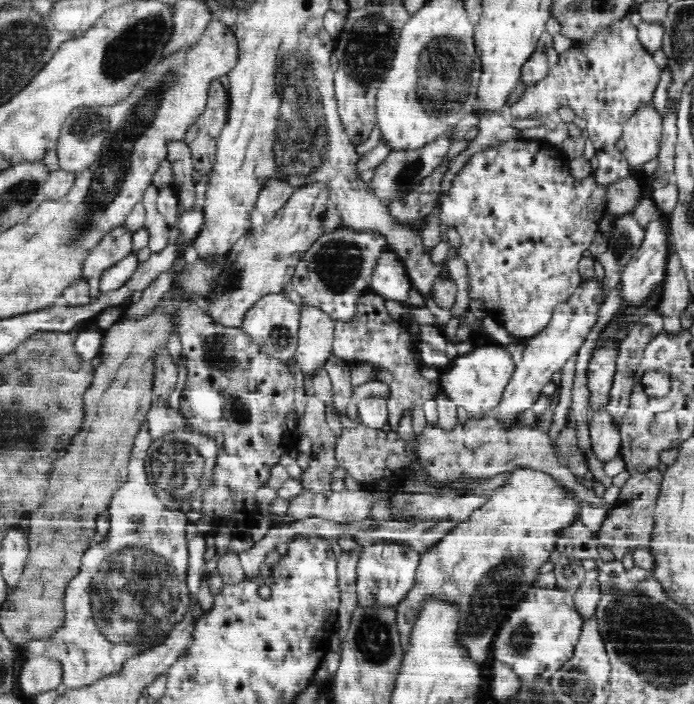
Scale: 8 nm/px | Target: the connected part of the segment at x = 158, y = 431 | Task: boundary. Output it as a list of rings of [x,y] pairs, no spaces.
[[[154,396],[154,406],[148,413],[147,422],[148,434],[152,440],[158,440],[167,434],[186,428],[186,418],[182,416],[182,413],[164,406],[162,400],[158,400],[156,396]]]

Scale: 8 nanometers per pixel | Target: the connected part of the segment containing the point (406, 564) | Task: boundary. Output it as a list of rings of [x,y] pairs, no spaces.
[[[383,538],[363,546],[356,562],[357,596],[360,605],[398,605],[414,584],[422,553],[409,544]]]

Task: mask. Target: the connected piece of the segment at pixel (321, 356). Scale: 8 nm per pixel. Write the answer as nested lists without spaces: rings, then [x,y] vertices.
[[[303,299],[297,332],[297,351],[295,358],[302,370],[314,370],[322,366],[331,355],[331,344],[335,326],[333,318],[321,308]]]

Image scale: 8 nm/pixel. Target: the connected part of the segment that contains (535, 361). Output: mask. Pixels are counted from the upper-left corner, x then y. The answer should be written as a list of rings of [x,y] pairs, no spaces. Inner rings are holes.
[[[605,274],[603,278],[600,276],[590,276],[588,280],[581,281],[580,286],[576,286],[570,294],[570,298],[566,302],[560,302],[559,305],[556,305],[550,316],[548,324],[544,327],[544,330],[541,330],[538,334],[531,336],[528,339],[527,346],[523,352],[522,360],[517,363],[515,371],[511,376],[510,382],[504,391],[504,398],[500,402],[499,409],[496,412],[496,417],[501,419],[506,426],[511,426],[516,424],[516,416],[519,415],[524,410],[533,410],[534,404],[538,402],[538,398],[542,394],[540,390],[550,382],[550,380],[557,380],[558,374],[562,370],[562,366],[578,354],[578,350],[582,348],[582,344],[586,342],[586,338],[590,336],[594,324],[598,322],[598,314],[600,314],[600,308],[604,306],[604,298],[606,298],[606,293],[608,290],[605,290]]]

